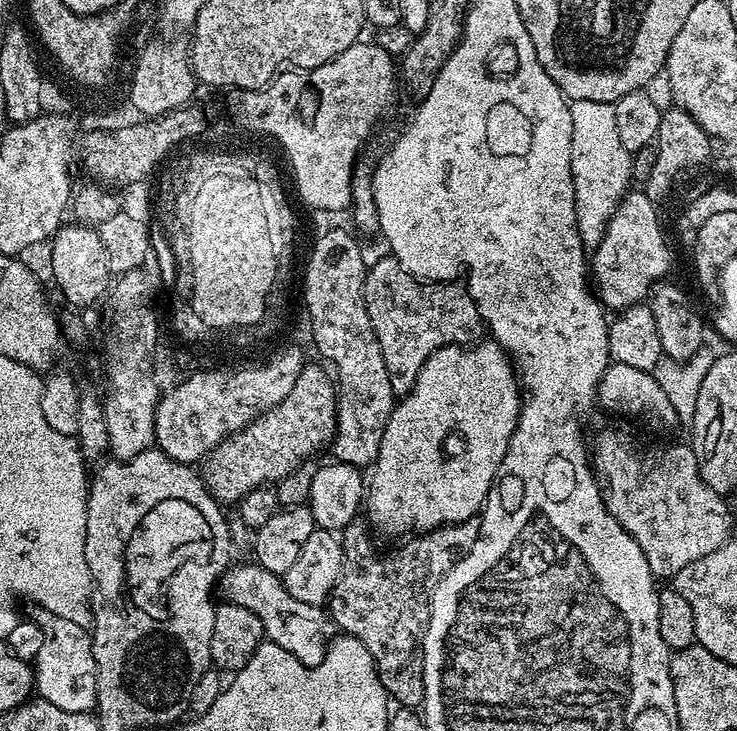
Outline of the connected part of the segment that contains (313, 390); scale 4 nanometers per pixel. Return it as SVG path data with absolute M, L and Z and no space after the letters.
M305 363L304 369L298 374L298 382L294 382L294 390L290 390L288 397L278 402L278 406L257 416L241 432L227 436L213 452L209 452L204 457L202 461L204 487L215 500L225 505L235 505L243 496L250 494L250 490L275 485L277 480L286 478L290 470L313 459L317 455L315 452L320 452L323 448L325 451L331 445L336 435L336 397L338 395L336 381L333 373L323 363L315 363Z

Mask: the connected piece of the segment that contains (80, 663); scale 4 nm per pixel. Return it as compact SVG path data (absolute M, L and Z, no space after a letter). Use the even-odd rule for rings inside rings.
M36 606L31 610L31 619L42 630L42 647L34 661L34 688L39 699L54 702L62 710L92 712L96 706L96 663L91 631L45 608Z

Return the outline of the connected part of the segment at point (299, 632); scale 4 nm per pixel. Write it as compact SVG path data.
M233 563L221 577L220 590L224 592L223 599L227 603L246 606L250 614L258 614L258 622L262 622L265 637L294 654L303 664L317 664L327 654L328 645L334 639L331 616L319 604L298 602L298 598L286 590L283 579L260 564Z

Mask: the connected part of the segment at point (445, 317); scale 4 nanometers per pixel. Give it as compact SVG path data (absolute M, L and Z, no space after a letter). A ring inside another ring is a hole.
M393 256L382 258L369 267L364 279L364 301L382 349L386 374L390 374L390 386L400 398L414 386L418 370L422 370L426 358L430 358L434 350L448 344L471 346L486 332L486 325L481 320L465 283L458 280L418 280Z

